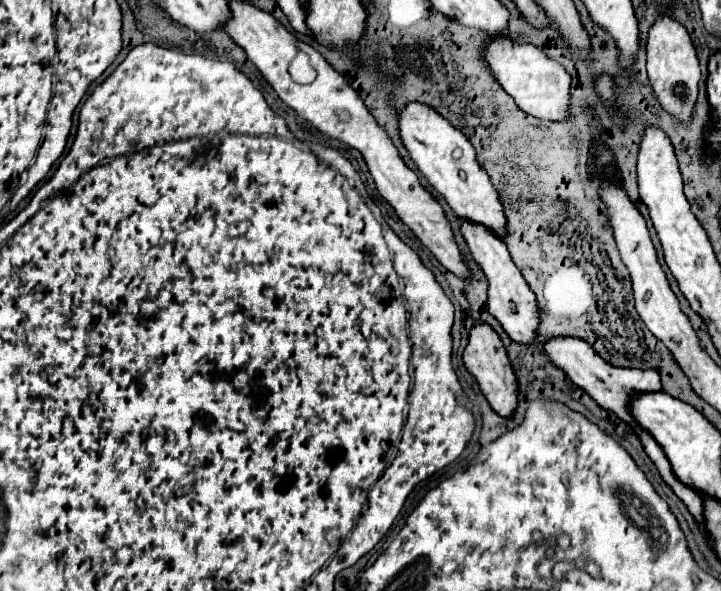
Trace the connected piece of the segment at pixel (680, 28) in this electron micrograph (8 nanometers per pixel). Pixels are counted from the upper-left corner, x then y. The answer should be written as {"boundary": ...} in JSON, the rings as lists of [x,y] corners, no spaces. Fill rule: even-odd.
{"boundary":[[[661,16],[661,20],[657,20],[657,24],[653,24],[653,28],[649,30],[645,48],[647,48],[649,82],[661,106],[677,120],[691,120],[691,112],[697,100],[697,84],[701,78],[701,70],[685,26],[677,20],[669,20],[669,16]]]}

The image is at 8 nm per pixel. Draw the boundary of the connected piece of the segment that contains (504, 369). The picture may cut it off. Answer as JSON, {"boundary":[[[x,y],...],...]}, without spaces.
{"boundary":[[[475,324],[471,328],[469,344],[463,354],[463,364],[465,368],[477,378],[479,388],[491,408],[501,416],[501,418],[513,418],[517,410],[517,376],[513,372],[513,366],[509,364],[507,352],[503,348],[503,342],[499,340],[497,332],[489,324]]]}

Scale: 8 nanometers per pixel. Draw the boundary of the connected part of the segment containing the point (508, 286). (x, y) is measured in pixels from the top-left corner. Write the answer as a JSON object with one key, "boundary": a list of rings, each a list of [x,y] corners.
{"boundary":[[[463,220],[461,232],[467,240],[467,246],[469,246],[475,262],[481,266],[481,270],[487,276],[487,282],[489,282],[489,306],[487,306],[487,310],[489,310],[489,314],[493,314],[499,320],[501,328],[505,330],[505,334],[513,342],[531,346],[537,338],[539,308],[537,308],[535,294],[527,286],[519,268],[513,264],[513,260],[507,252],[507,246],[499,238],[495,238],[487,228],[481,228],[479,224],[471,224],[471,222]]]}

